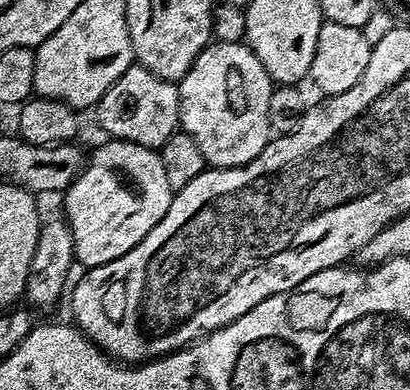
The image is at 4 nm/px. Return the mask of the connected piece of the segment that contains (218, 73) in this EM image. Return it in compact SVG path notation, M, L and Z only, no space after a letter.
M211 42L196 58L196 62L192 62L192 66L178 84L180 102L178 119L181 131L190 135L196 146L200 146L200 154L204 154L207 165L216 168L235 168L247 164L270 143L272 133L268 122L268 98L271 87L270 75L266 73L264 66L260 66L260 58L256 58L256 54L245 42L240 44Z

